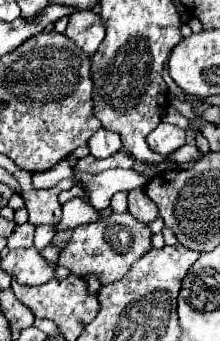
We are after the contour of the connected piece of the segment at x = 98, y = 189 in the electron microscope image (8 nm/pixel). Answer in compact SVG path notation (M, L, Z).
M106 170L100 174L80 174L76 172L76 178L84 184L84 190L90 194L90 204L98 210L108 208L112 194L124 190L136 190L136 188L144 188L148 178L144 174L138 174L136 170Z

